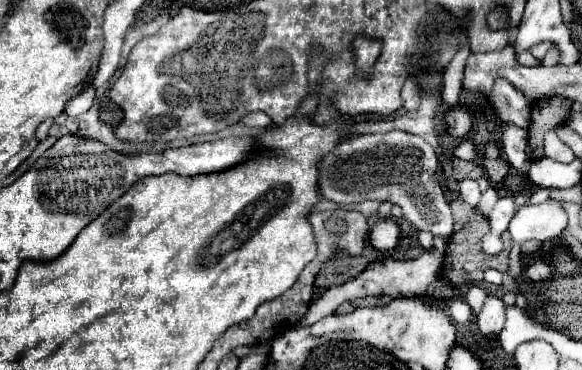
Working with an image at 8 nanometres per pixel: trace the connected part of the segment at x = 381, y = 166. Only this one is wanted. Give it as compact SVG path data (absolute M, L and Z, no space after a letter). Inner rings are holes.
M410 132L362 134L342 142L338 150L326 154L318 182L322 196L338 204L360 204L364 200L398 204L404 218L418 230L426 230L448 240L454 232L454 220L436 180L436 166L438 158L434 148L420 136Z

